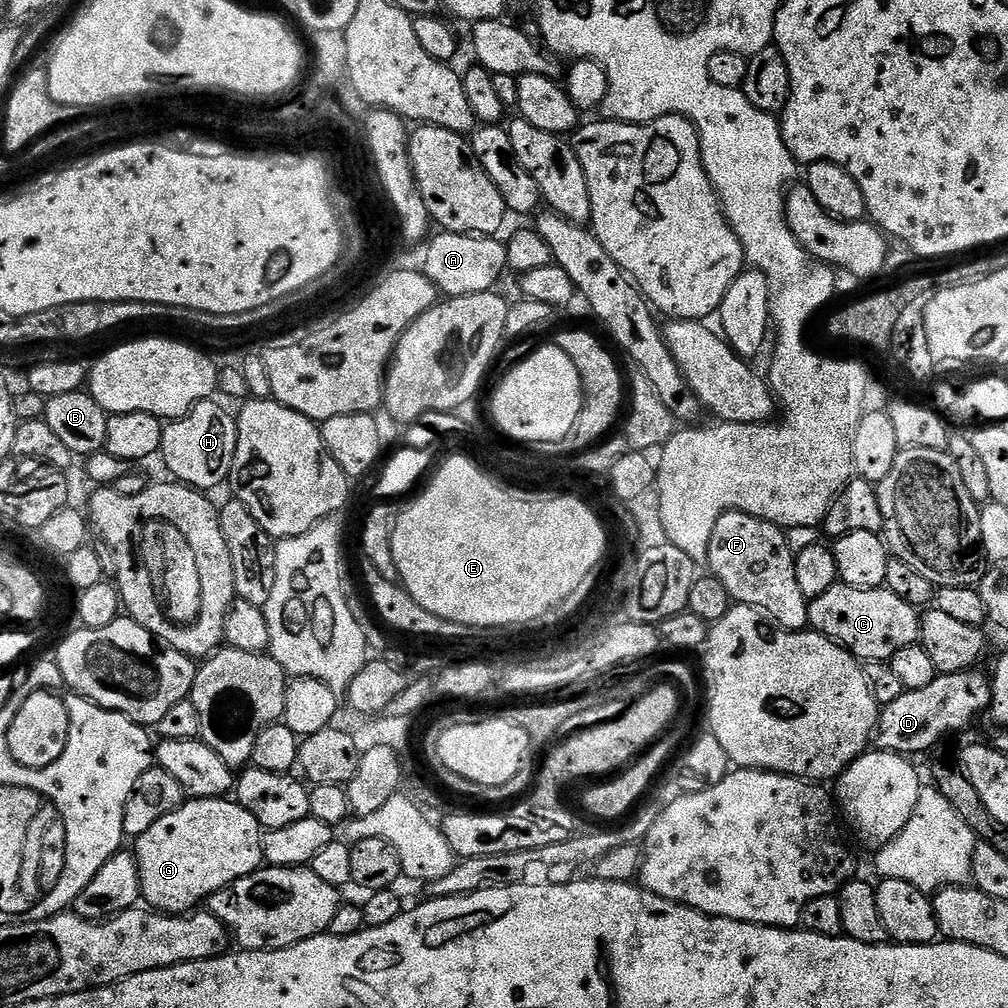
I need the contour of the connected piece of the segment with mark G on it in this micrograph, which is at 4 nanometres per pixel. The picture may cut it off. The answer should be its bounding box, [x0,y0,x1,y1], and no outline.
[134,799,264,916]

